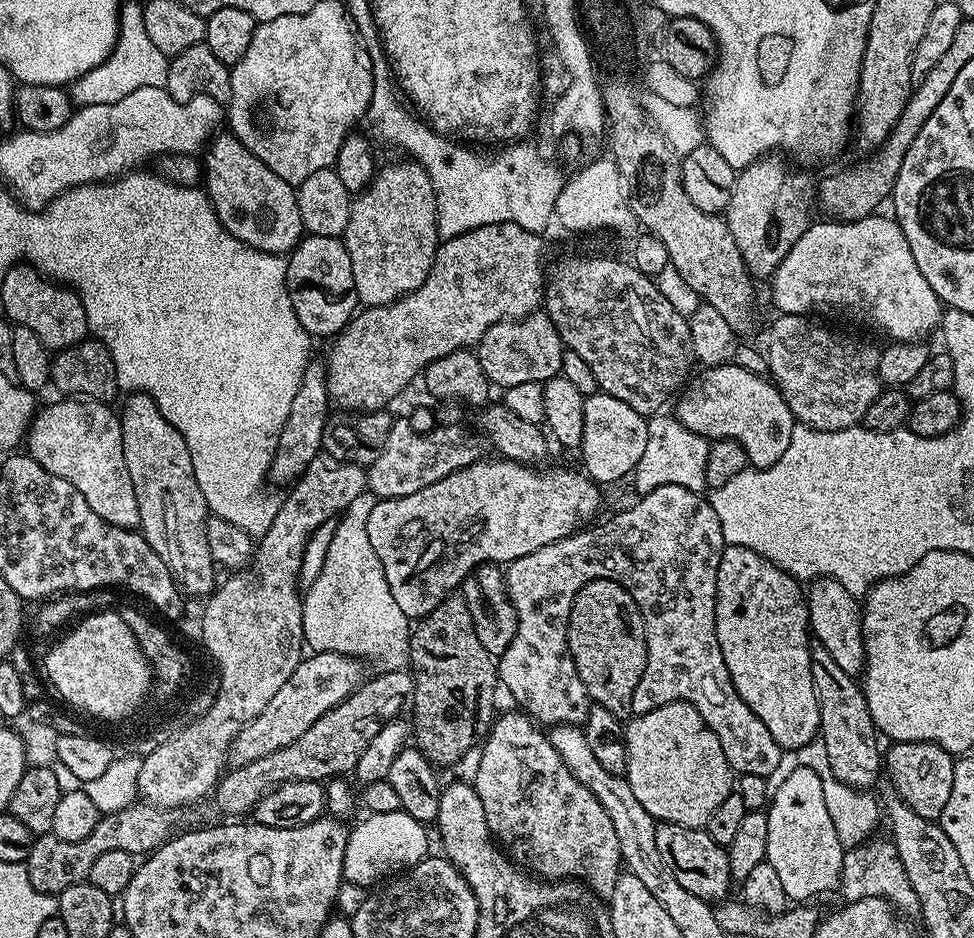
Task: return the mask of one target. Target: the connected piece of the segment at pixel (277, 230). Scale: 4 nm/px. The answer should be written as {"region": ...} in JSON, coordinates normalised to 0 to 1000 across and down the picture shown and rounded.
{"region":[[[227,140],[214,150],[207,179],[207,199],[214,206],[214,214],[218,216],[227,241],[237,252],[266,269],[284,271],[299,270],[308,259],[313,246],[310,228],[306,228],[304,200],[285,190],[277,177],[261,168],[237,140]]]}

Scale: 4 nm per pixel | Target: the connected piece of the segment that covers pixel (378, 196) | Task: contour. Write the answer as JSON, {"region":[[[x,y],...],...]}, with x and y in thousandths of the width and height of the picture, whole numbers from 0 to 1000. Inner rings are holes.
{"region":[[[411,168],[408,175],[398,175],[395,179],[393,176],[386,187],[382,189],[382,193],[378,195],[377,200],[362,212],[361,223],[359,224],[359,237],[355,237],[355,245],[351,255],[355,267],[359,271],[359,288],[363,288],[363,309],[366,310],[366,319],[371,325],[403,324],[409,318],[429,309],[429,305],[433,305],[433,301],[437,301],[437,292],[441,292],[441,284],[446,279],[450,263],[448,208],[446,207],[446,198],[441,194],[435,178],[422,168]]]}

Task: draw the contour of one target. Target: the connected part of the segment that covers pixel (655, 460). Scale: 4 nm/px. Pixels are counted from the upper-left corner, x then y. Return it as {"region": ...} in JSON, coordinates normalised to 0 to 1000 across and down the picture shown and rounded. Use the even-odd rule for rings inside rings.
{"region":[[[675,441],[665,448],[663,480],[651,504],[654,526],[660,527],[676,518],[704,518],[704,522],[722,526],[726,517],[725,493],[729,469],[710,462],[693,442]]]}

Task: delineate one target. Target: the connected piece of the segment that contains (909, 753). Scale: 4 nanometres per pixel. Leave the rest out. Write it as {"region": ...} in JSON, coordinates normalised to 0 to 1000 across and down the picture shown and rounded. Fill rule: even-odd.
{"region":[[[952,789],[943,791],[920,791],[917,797],[907,803],[906,814],[910,827],[916,830],[919,848],[923,849],[943,872],[964,875],[967,864],[971,864],[971,854],[975,852],[975,842],[979,842],[978,803],[967,800],[965,793],[955,793]]]}

